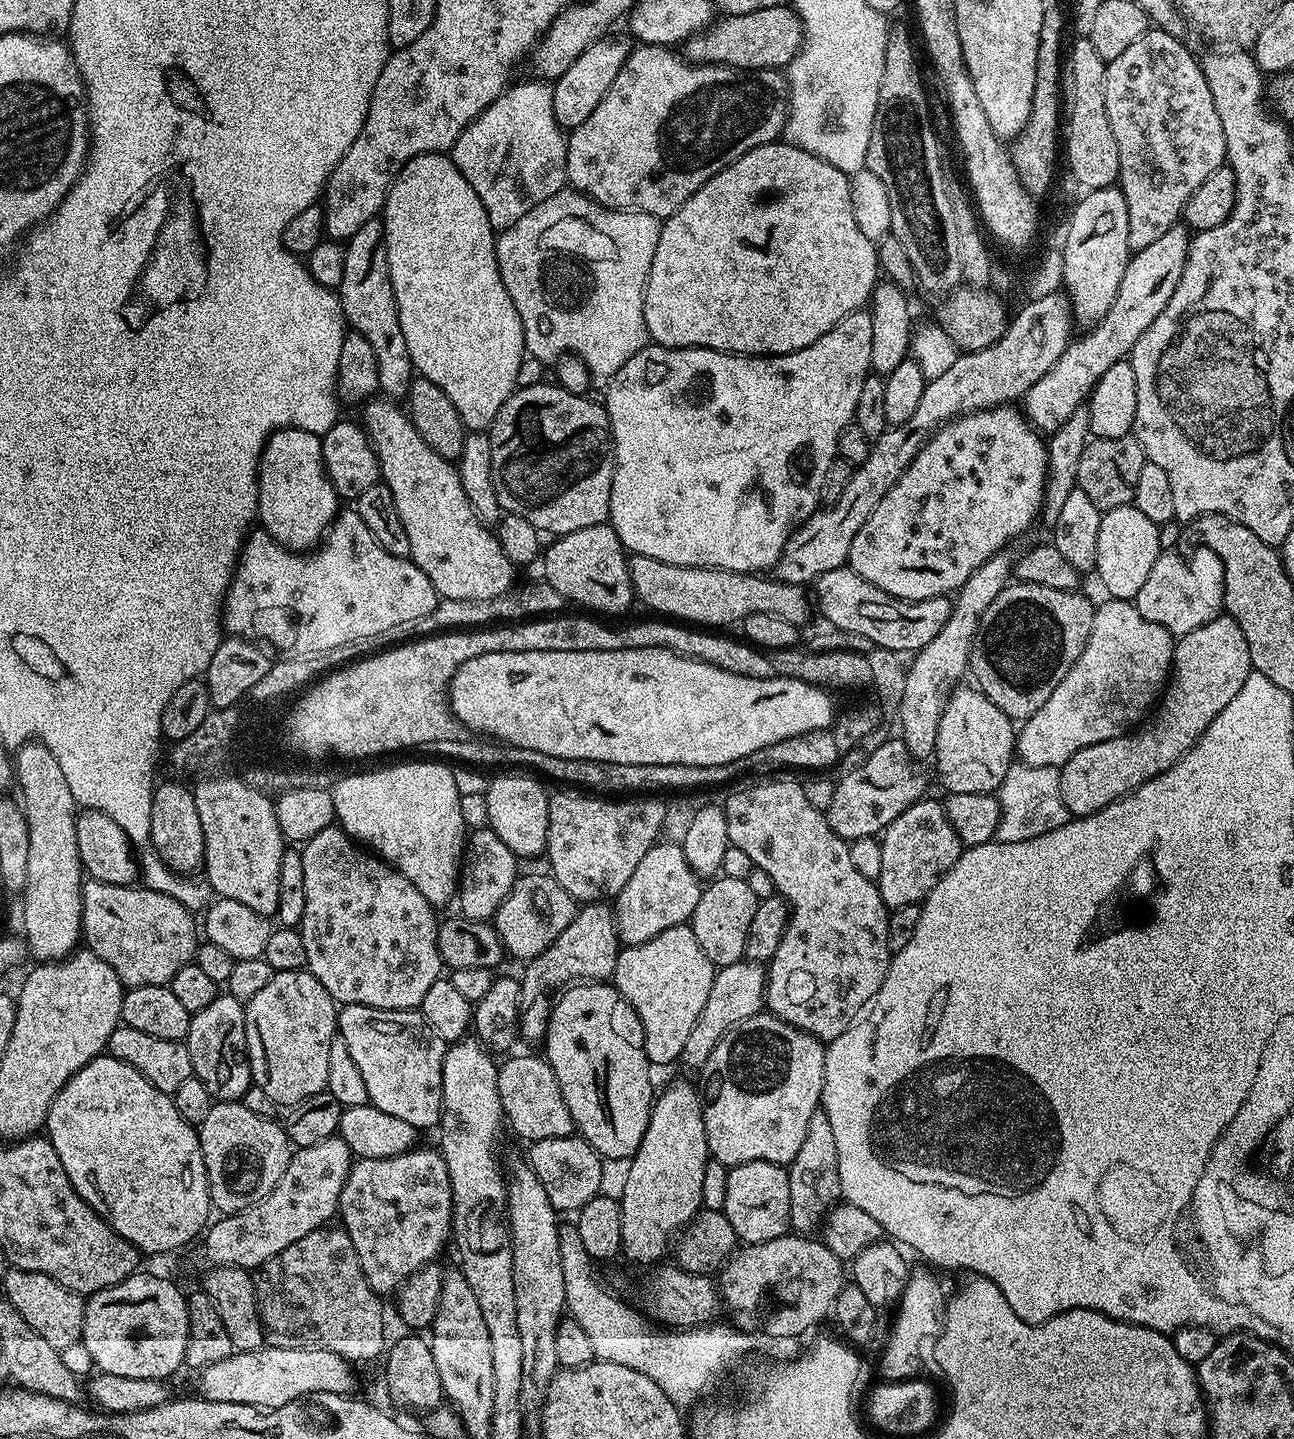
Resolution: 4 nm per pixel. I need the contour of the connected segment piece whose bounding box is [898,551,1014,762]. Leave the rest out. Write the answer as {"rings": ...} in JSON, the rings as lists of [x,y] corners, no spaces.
{"rings":[[[1007,551],[997,552],[996,555],[989,558],[985,564],[978,566],[978,570],[974,570],[974,574],[970,574],[970,578],[955,593],[952,600],[952,609],[950,610],[950,618],[946,618],[946,626],[942,626],[942,630],[938,630],[938,634],[932,639],[926,647],[920,649],[911,657],[911,662],[907,665],[903,686],[907,689],[905,694],[899,694],[898,702],[900,702],[900,728],[904,745],[908,747],[908,752],[917,761],[924,762],[924,759],[931,757],[936,750],[936,734],[940,719],[944,713],[944,707],[951,696],[953,688],[961,683],[960,680],[970,668],[972,659],[972,644],[976,640],[976,631],[982,622],[982,614],[986,614],[986,606],[990,606],[990,602],[994,602],[994,598],[998,598],[998,594],[1002,594],[1002,590],[1007,588],[1014,576],[1014,560],[1008,557]]]}

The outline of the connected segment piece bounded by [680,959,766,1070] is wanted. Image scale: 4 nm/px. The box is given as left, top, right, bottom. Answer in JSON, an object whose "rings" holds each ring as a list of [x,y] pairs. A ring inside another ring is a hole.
{"rings":[[[740,960],[725,968],[716,968],[716,977],[710,986],[710,995],[706,997],[706,1006],[702,1006],[702,1014],[698,1014],[698,1022],[694,1022],[694,1030],[690,1030],[690,1038],[686,1038],[686,1046],[682,1050],[680,1060],[688,1068],[703,1069],[710,1058],[714,1046],[731,1030],[733,1024],[741,1024],[751,1016],[759,1016],[764,1003],[764,985],[766,968],[764,964],[753,964],[751,960]]]}

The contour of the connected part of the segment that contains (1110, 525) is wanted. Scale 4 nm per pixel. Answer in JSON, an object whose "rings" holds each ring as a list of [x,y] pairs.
{"rings":[[[1133,503],[1118,506],[1103,513],[1098,526],[1098,550],[1096,551],[1095,575],[1100,575],[1107,595],[1113,600],[1135,601],[1142,582],[1150,575],[1150,569],[1162,551],[1161,529]]]}

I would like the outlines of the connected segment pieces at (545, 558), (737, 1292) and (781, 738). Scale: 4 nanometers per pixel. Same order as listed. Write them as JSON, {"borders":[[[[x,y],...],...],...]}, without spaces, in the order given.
{"borders":[[[[611,523],[586,526],[586,530],[574,530],[565,536],[556,536],[553,541],[542,552],[542,576],[558,594],[564,596],[565,601],[572,603],[573,600],[584,607],[581,609],[591,610],[596,614],[624,612],[634,604],[626,549],[620,543]]],[[[785,1234],[770,1242],[749,1244],[741,1247],[732,1259],[718,1273],[718,1287],[723,1303],[736,1312],[752,1312],[764,1300],[767,1292],[773,1292],[784,1305],[776,1308],[764,1320],[764,1328],[771,1339],[804,1338],[811,1328],[816,1328],[824,1319],[833,1315],[833,1308],[840,1291],[846,1285],[845,1265],[823,1242],[816,1238],[807,1238],[802,1234]]],[[[627,648],[626,650],[526,650],[525,652],[487,652],[478,658],[470,658],[454,674],[452,683],[448,690],[448,698],[451,701],[453,714],[464,724],[465,729],[478,732],[488,738],[495,738],[497,741],[514,747],[524,747],[530,750],[538,750],[542,754],[557,756],[563,760],[597,760],[603,764],[625,764],[626,766],[670,766],[671,764],[681,764],[682,766],[722,766],[723,764],[734,763],[738,759],[744,759],[748,755],[754,754],[766,747],[773,747],[776,743],[786,742],[799,736],[804,736],[809,732],[823,732],[831,729],[837,719],[836,708],[832,705],[832,696],[827,687],[819,684],[809,684],[798,678],[777,676],[775,674],[768,677],[744,677],[742,674],[730,673],[729,670],[720,669],[717,664],[707,664],[704,660],[692,660],[689,656],[680,656],[677,652],[671,652],[668,648]]]]}

